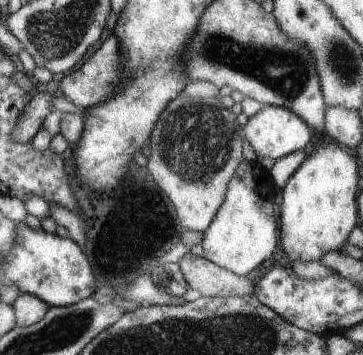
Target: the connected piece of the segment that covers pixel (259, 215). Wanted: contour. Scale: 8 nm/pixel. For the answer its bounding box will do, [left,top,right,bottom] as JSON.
[201,159,280,277]

